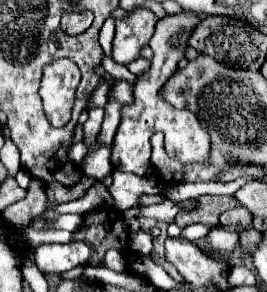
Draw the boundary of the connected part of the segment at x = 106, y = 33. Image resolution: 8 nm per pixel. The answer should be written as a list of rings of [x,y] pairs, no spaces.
[[[109,17],[103,24],[100,35],[99,43],[102,46],[105,55],[112,58],[112,42],[115,35],[115,19]]]

